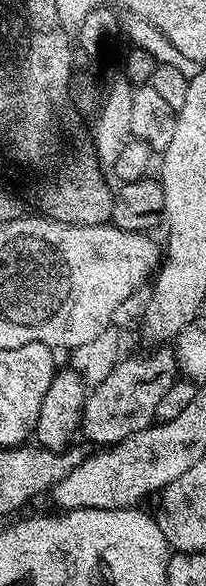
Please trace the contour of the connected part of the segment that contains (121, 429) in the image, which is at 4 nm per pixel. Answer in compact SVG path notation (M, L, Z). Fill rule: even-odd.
M155 347L152 353L143 353L140 357L124 356L105 375L105 379L94 386L87 394L87 401L83 404L83 424L81 426L82 436L87 436L86 440L95 447L106 447L115 445L118 441L129 439L129 435L137 435L137 431L150 429L155 421L157 403L165 396L165 391L174 385L177 380L177 366L175 364L175 354L170 348Z

